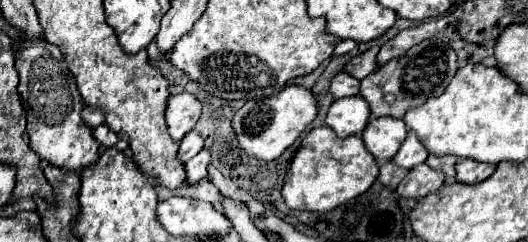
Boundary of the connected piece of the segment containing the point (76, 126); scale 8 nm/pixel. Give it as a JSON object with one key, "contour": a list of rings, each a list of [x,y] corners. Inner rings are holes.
{"contour":[[[20,37],[20,45],[16,49],[16,71],[20,75],[18,93],[22,97],[22,105],[28,117],[30,147],[40,159],[62,169],[80,171],[98,161],[100,143],[104,147],[116,147],[120,139],[108,125],[100,125],[94,129],[94,137],[98,139],[96,141],[92,137],[92,129],[82,121],[80,113],[86,107],[84,99],[78,93],[74,75],[70,73],[56,45],[44,39],[24,41],[24,37]]]}

